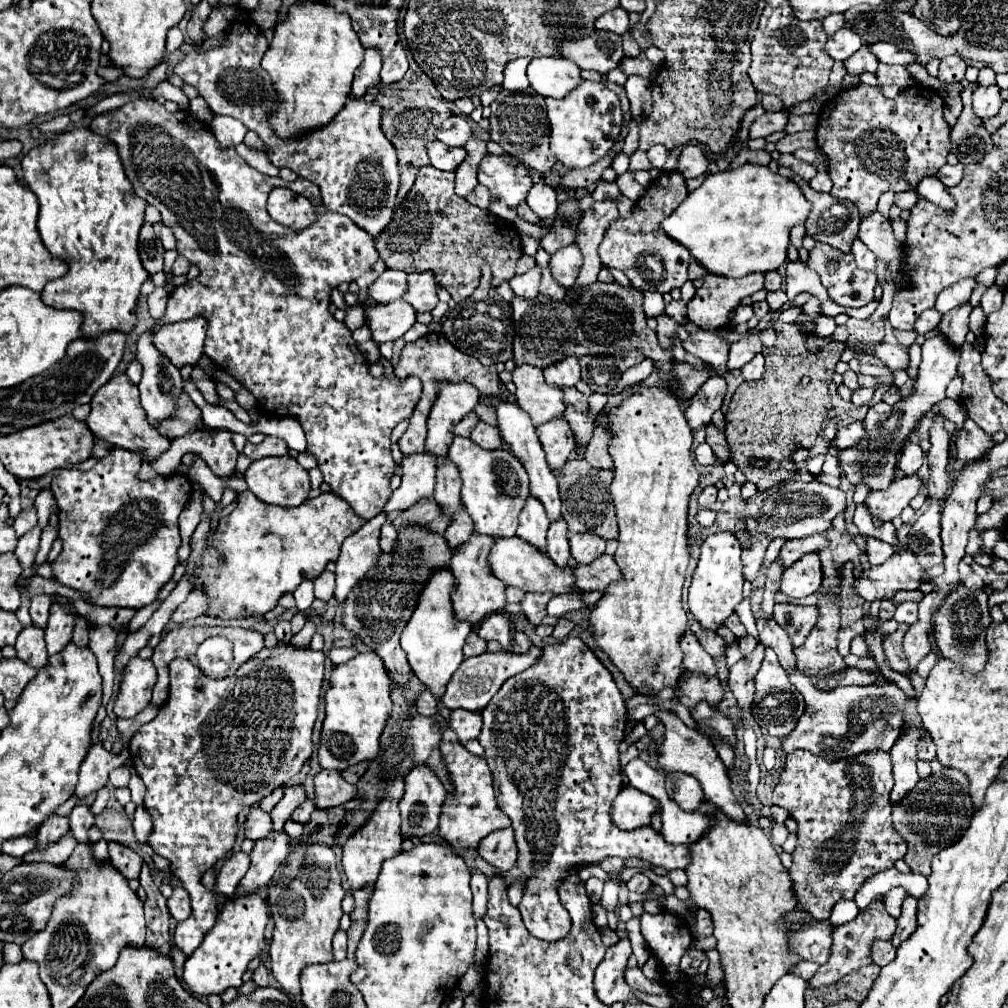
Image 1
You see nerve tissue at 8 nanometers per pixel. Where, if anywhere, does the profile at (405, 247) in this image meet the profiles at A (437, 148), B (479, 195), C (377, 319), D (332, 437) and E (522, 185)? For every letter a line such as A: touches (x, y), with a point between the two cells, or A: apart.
A: touches (441, 169)
B: touches (475, 205)
C: apart
D: touches (376, 248)
E: touches (499, 217)

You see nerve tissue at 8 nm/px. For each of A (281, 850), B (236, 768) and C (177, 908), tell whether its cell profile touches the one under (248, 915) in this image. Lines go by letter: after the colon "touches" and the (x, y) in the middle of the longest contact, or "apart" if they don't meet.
A: touches (248, 892)
B: touches (206, 932)
C: apart

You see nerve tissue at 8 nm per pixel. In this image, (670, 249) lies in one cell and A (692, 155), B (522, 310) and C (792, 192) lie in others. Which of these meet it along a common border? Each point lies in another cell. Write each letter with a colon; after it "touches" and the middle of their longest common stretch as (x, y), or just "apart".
A: touches (681, 174)
B: touches (638, 288)
C: touches (670, 236)

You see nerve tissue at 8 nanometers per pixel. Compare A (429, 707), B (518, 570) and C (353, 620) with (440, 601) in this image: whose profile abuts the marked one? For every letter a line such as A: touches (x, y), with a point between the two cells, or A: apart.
A: touches (433, 695)
B: apart
C: touches (411, 615)

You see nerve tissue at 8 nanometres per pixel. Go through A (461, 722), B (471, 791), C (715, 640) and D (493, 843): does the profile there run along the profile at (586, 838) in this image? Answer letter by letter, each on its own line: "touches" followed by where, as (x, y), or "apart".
A: touches (481, 725)
B: touches (494, 792)
C: apart
D: touches (516, 843)

